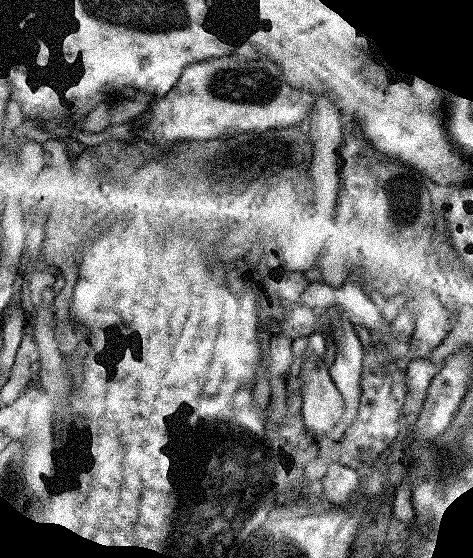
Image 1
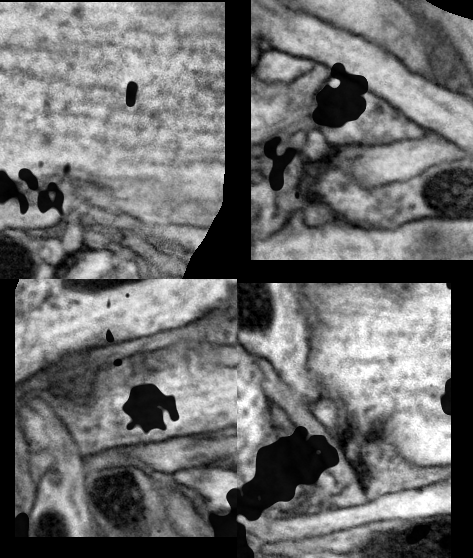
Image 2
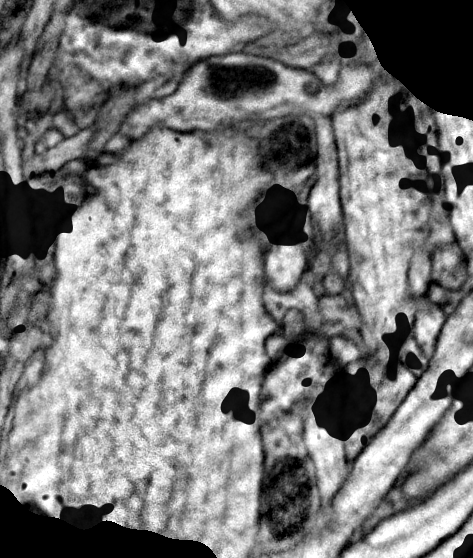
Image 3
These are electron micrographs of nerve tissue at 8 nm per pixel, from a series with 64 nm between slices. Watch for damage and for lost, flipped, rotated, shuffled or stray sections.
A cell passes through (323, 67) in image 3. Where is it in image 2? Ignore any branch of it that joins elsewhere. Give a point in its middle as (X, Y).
(43, 460)

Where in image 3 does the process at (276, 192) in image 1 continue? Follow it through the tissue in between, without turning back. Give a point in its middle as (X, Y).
(286, 264)

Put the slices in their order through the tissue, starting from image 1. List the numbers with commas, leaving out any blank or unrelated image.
1, 2, 3

